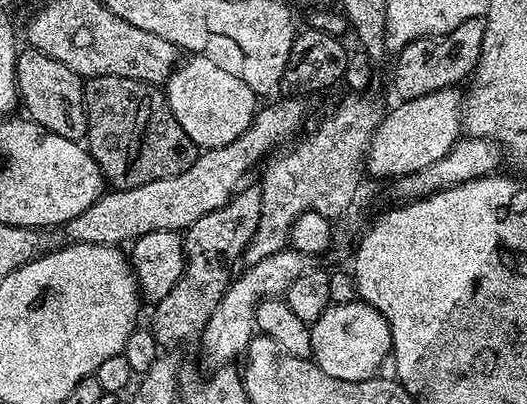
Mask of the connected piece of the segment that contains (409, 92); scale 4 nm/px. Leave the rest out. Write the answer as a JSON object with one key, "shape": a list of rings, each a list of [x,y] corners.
{"shape":[[[479,16],[478,18],[466,18],[466,22],[462,22],[462,26],[454,26],[454,30],[441,36],[423,36],[410,42],[394,56],[396,65],[392,68],[392,84],[396,87],[397,97],[400,100],[413,100],[422,98],[422,94],[434,94],[443,88],[456,88],[460,86],[460,83],[463,85],[476,71],[476,63],[480,61],[483,37],[484,18]]]}

